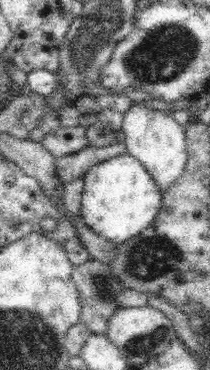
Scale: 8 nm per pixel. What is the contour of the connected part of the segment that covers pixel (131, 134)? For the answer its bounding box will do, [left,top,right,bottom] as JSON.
[121,102,188,192]

